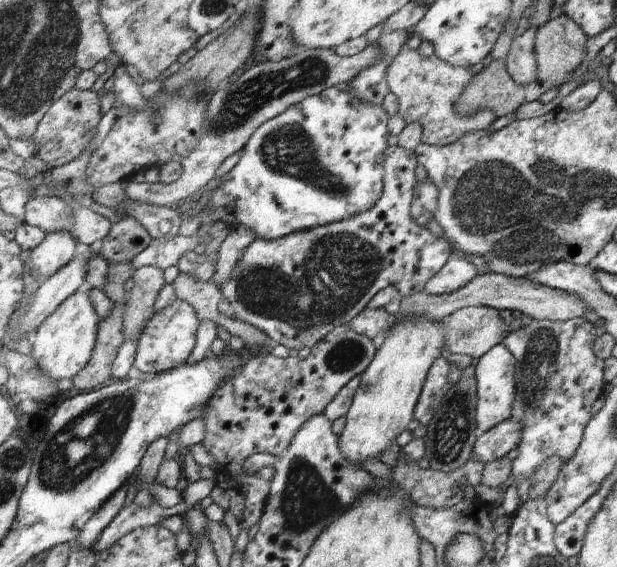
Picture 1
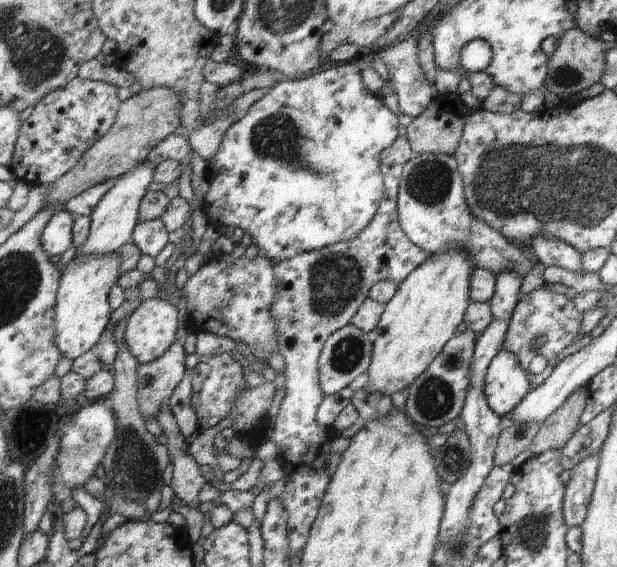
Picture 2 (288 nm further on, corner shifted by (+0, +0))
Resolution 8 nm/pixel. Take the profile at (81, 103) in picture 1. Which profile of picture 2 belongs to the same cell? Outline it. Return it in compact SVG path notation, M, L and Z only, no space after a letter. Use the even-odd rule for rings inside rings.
M75 78L65 88L55 90L43 102L35 106L31 116L23 122L23 130L17 142L15 158L9 164L13 178L23 184L33 186L49 186L65 178L83 158L85 154L105 138L115 122L119 120L119 110L123 102L117 96L115 84L95 82L85 78Z

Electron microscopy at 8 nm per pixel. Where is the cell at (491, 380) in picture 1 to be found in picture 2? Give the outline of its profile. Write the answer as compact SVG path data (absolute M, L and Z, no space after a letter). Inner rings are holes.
M499 350L487 366L487 406L493 414L507 416L519 406L519 402L529 394L531 384L515 354Z

